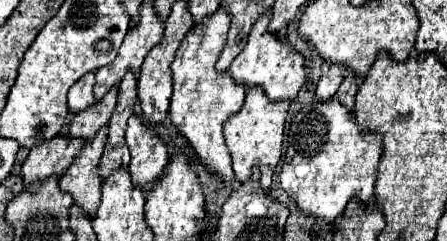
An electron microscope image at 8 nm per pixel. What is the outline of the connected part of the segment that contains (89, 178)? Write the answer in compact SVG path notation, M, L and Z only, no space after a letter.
M108 127L100 129L92 141L84 143L80 153L74 157L72 165L60 177L60 187L64 193L70 193L76 203L80 203L82 211L94 217L96 205L100 203L102 179L98 173L100 157L104 153L108 137Z

